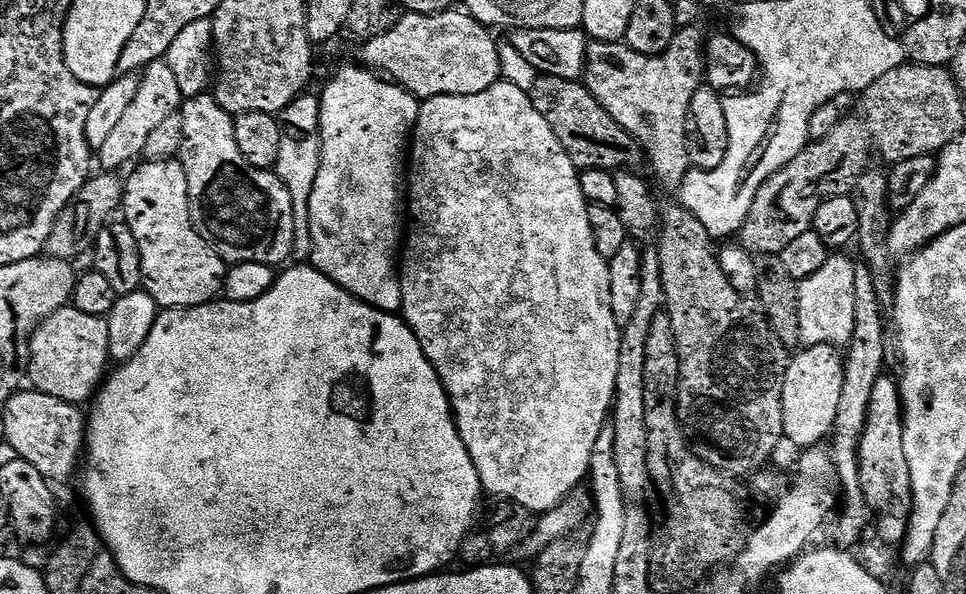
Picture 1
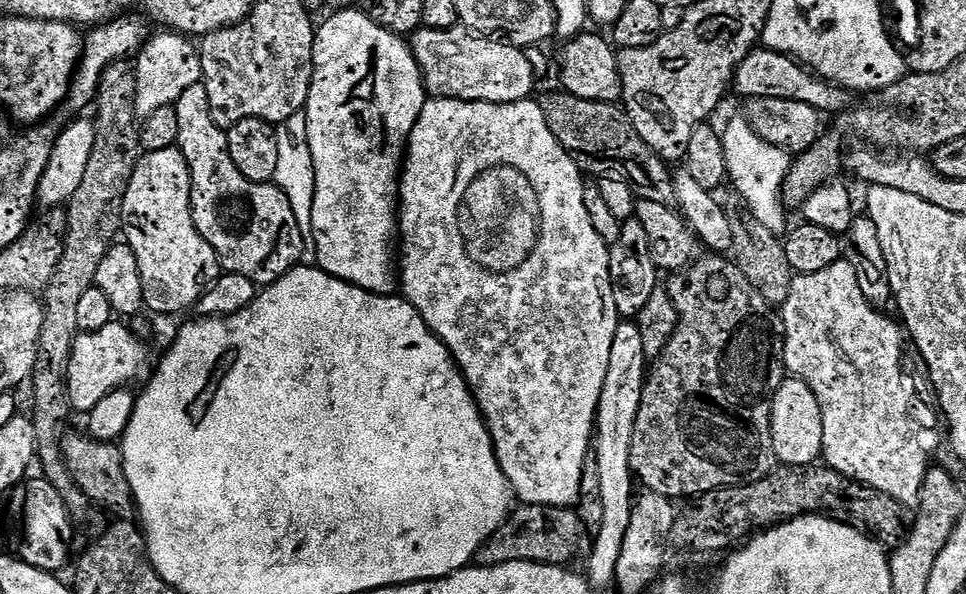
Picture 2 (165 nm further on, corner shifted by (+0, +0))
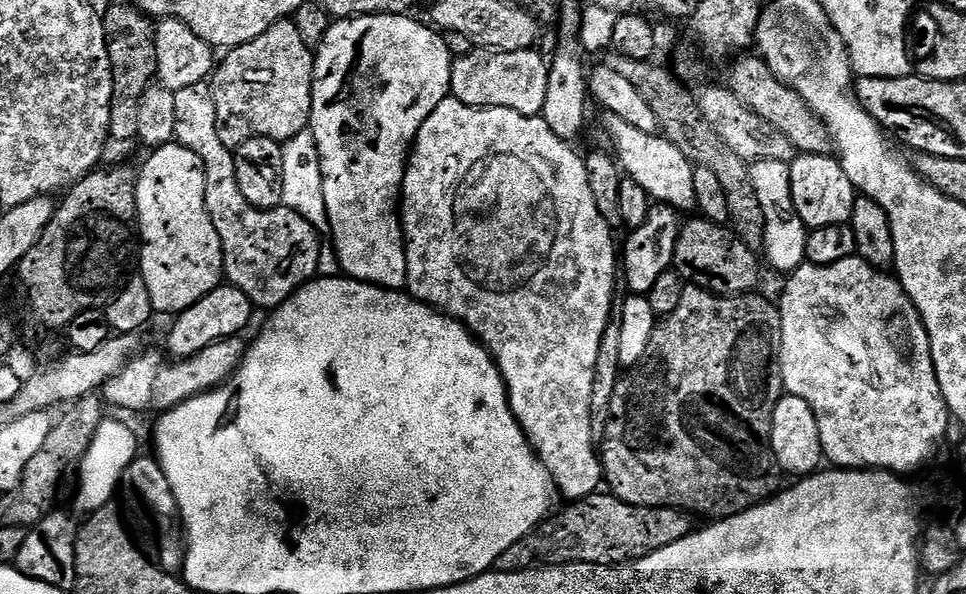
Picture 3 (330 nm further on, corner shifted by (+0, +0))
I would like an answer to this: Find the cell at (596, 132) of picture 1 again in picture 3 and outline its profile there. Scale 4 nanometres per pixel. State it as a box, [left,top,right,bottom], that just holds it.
[598,286,784,518]

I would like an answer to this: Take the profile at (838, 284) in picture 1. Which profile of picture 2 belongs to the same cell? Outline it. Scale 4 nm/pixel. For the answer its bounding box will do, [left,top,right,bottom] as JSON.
[782,259,930,506]

